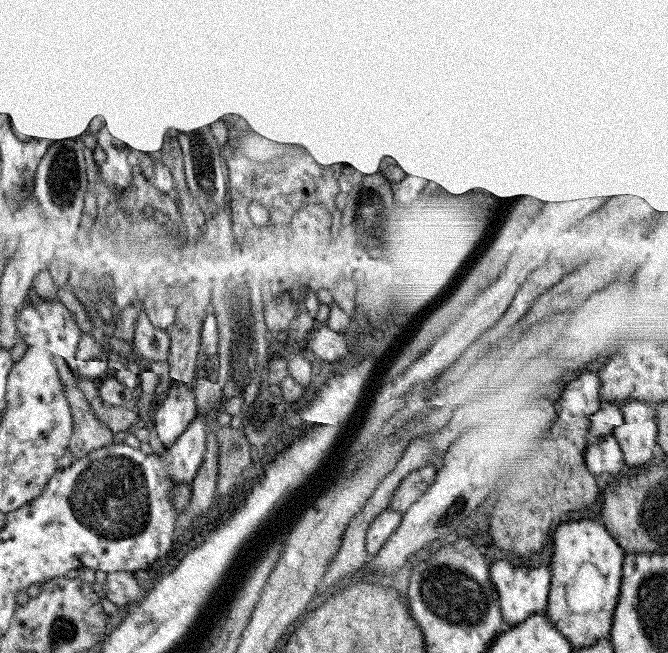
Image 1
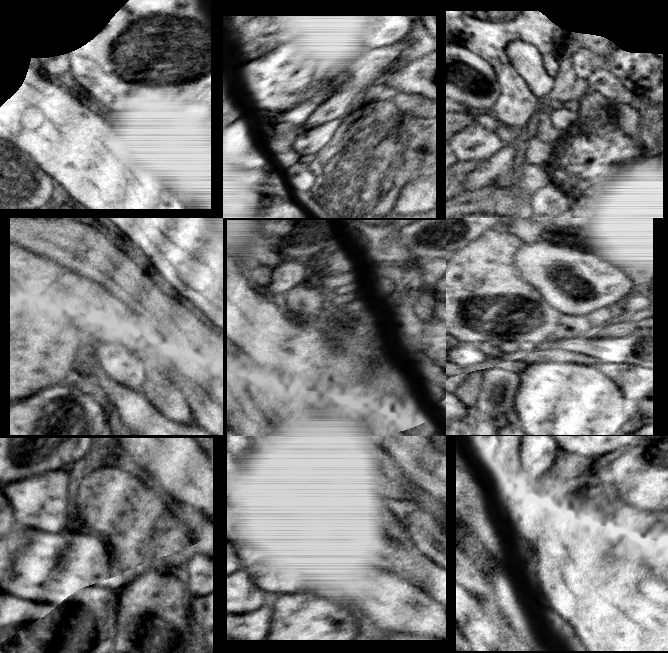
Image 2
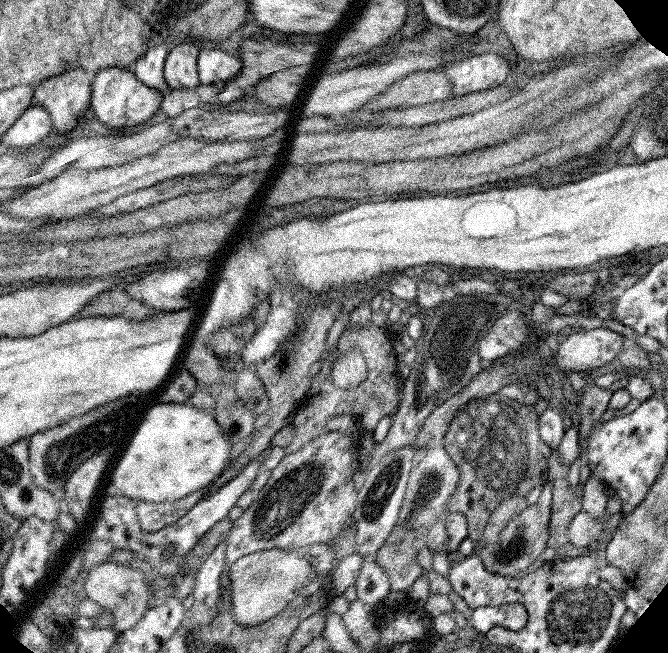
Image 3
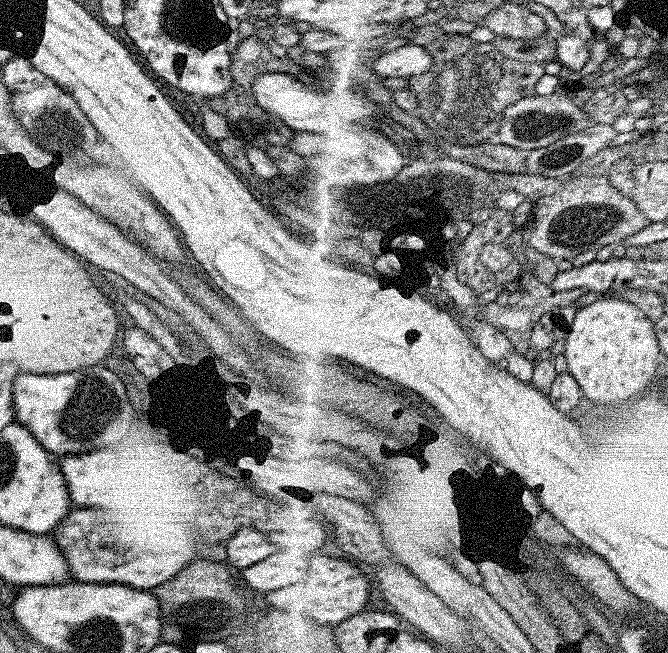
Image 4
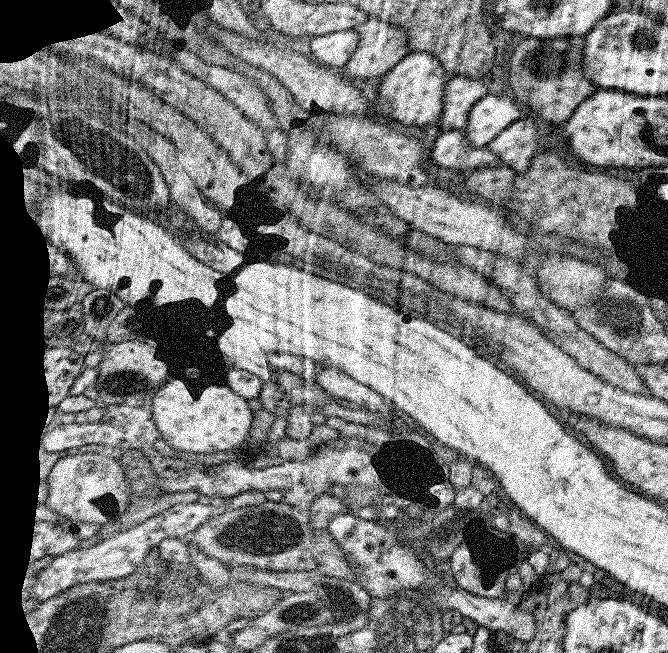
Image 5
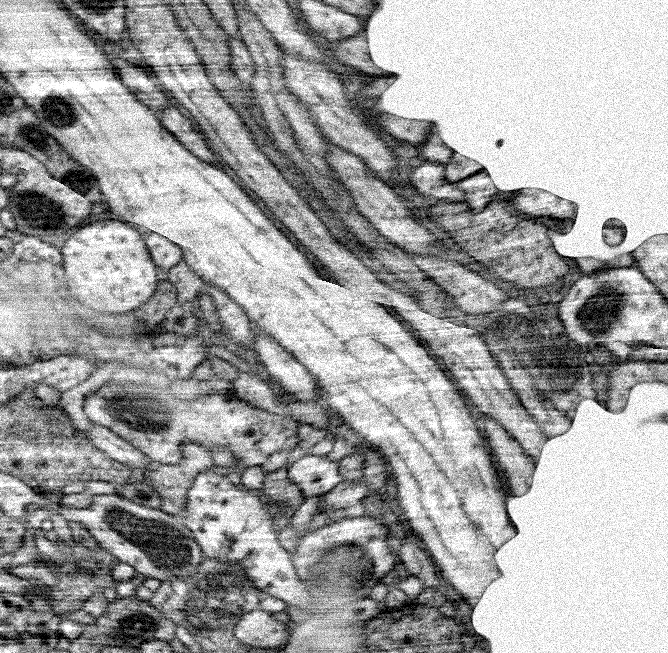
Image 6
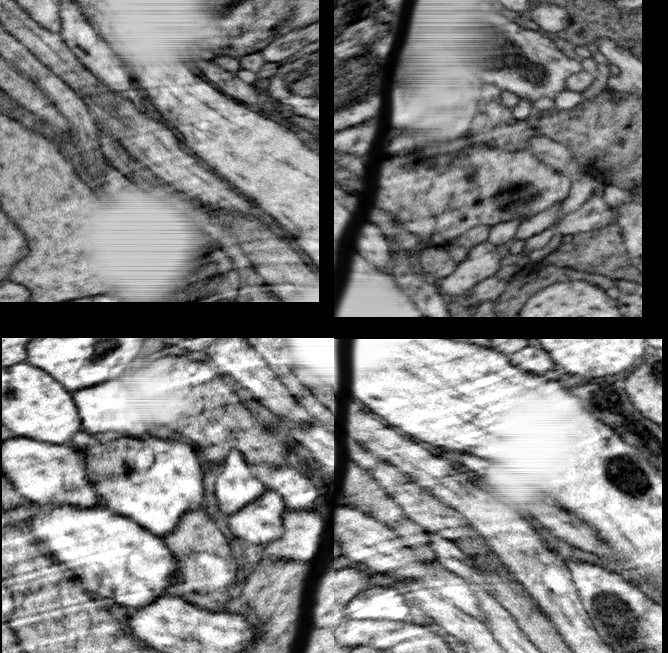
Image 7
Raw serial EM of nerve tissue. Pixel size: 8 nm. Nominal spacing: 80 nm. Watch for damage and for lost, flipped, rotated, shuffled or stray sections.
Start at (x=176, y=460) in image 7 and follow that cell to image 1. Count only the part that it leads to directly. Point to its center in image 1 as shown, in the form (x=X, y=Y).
(x=587, y=574)

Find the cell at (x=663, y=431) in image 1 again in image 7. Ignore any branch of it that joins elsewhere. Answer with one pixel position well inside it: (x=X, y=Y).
(x=303, y=527)

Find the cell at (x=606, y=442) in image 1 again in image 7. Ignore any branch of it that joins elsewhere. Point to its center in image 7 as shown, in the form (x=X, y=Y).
(x=239, y=484)

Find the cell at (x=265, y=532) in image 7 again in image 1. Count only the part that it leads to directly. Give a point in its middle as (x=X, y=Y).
(x=637, y=437)

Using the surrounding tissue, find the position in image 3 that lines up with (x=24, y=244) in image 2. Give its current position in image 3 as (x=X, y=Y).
(x=621, y=80)

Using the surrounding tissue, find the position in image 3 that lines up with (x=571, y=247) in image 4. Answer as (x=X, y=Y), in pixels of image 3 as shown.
(x=286, y=474)

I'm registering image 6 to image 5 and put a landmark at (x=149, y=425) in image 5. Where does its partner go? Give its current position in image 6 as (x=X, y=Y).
(x=60, y=270)

